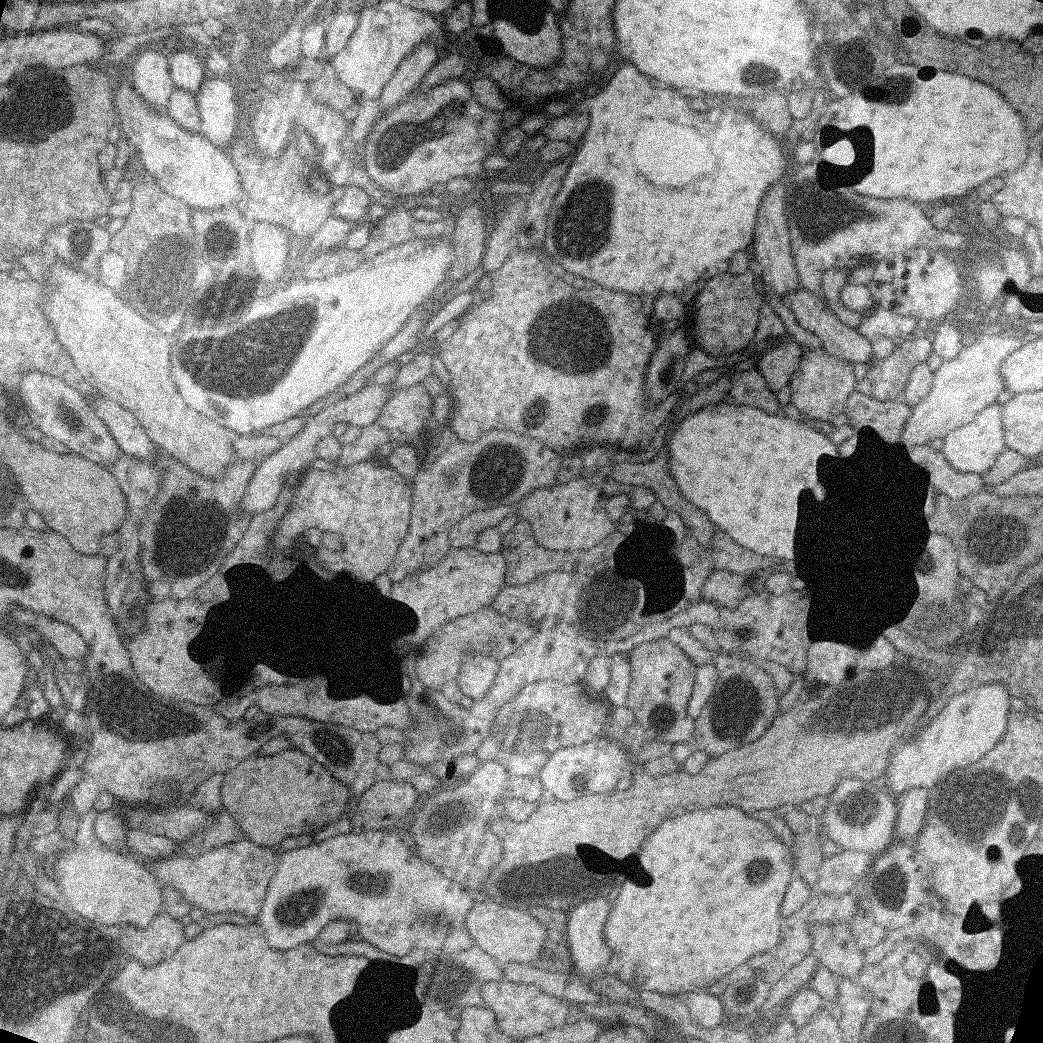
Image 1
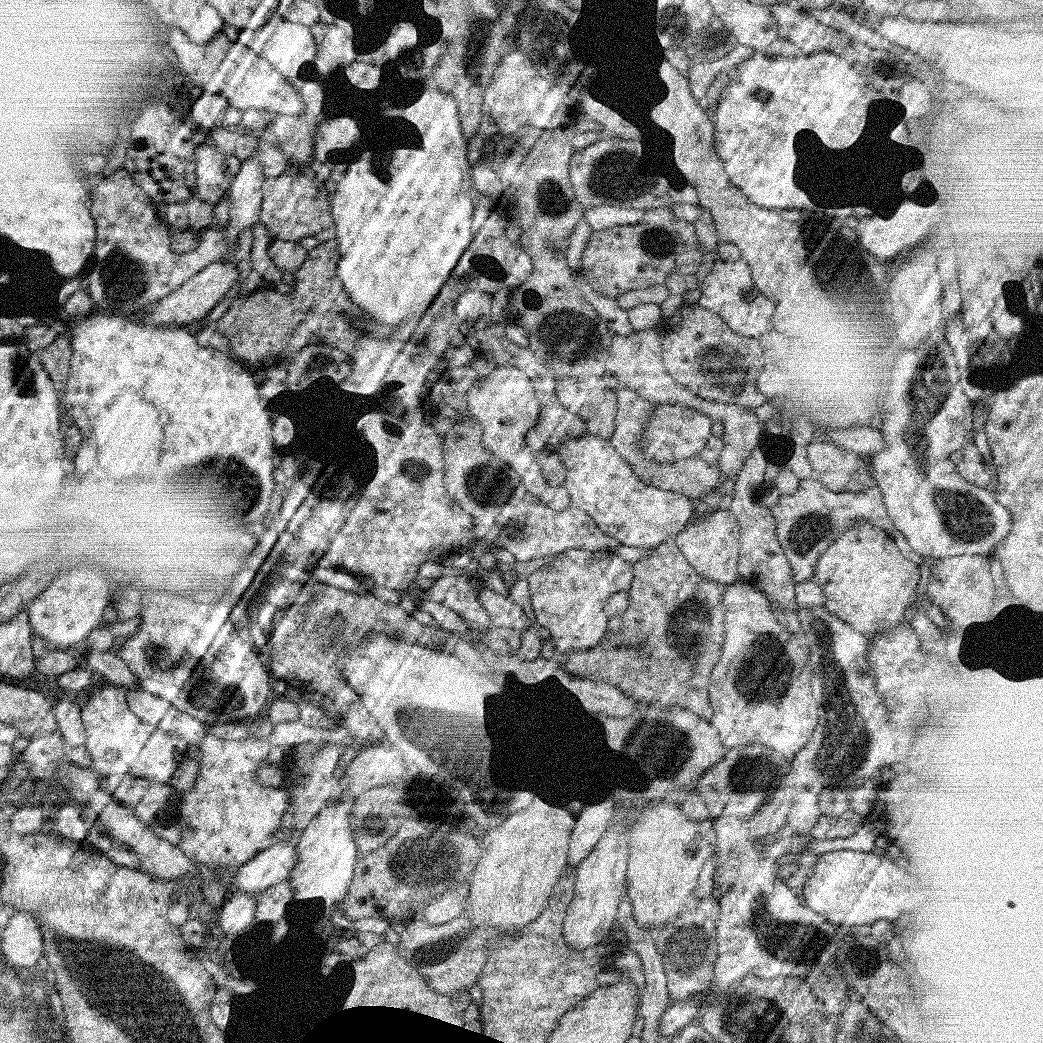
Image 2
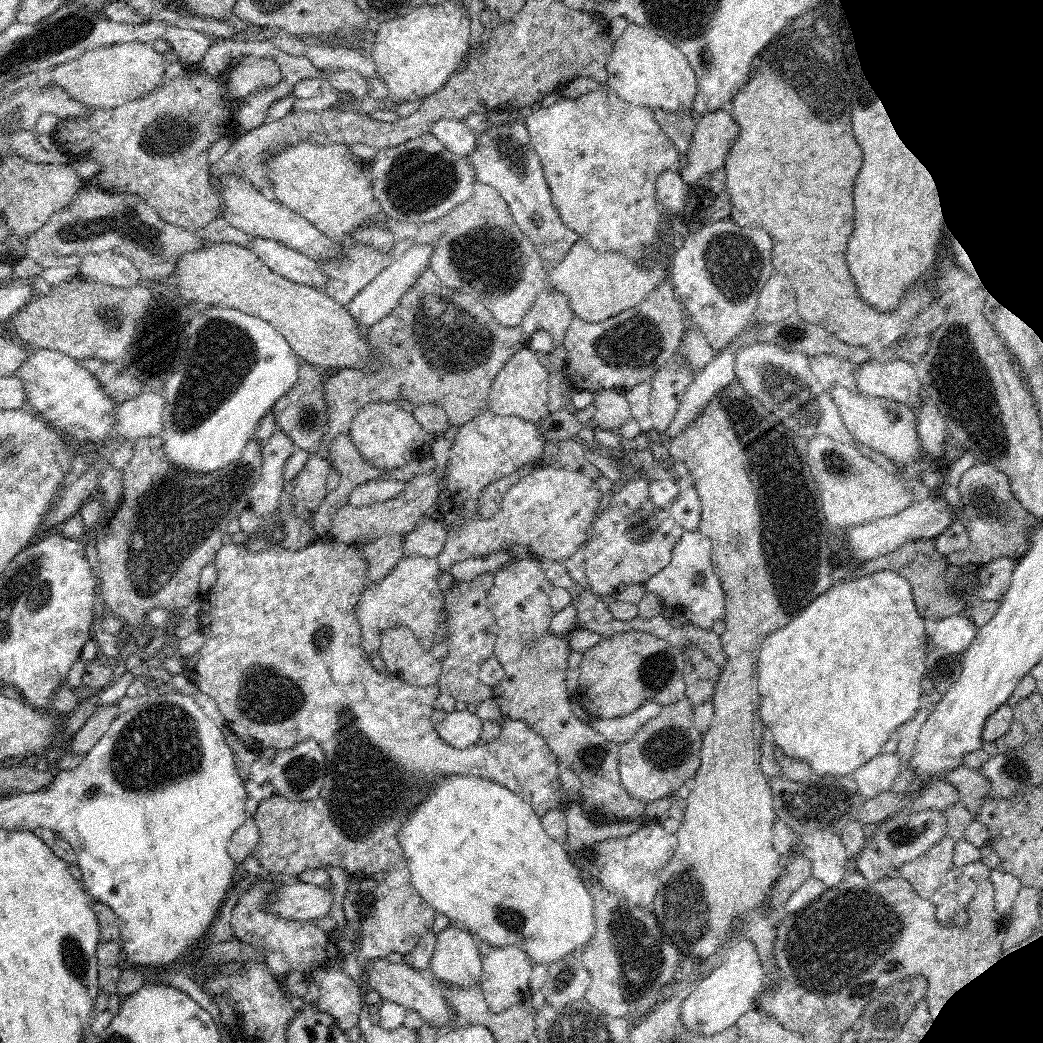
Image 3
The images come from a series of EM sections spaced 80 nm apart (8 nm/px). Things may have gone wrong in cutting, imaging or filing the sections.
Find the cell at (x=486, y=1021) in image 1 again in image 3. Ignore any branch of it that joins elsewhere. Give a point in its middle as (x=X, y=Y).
(x=898, y=380)

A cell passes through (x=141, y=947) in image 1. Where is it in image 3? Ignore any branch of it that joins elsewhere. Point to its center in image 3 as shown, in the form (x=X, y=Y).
(x=716, y=130)

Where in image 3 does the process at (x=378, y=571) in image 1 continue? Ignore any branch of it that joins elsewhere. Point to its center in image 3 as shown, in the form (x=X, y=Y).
(x=387, y=436)

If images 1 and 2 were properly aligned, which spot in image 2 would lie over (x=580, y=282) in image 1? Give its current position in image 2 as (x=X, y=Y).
(x=282, y=477)

